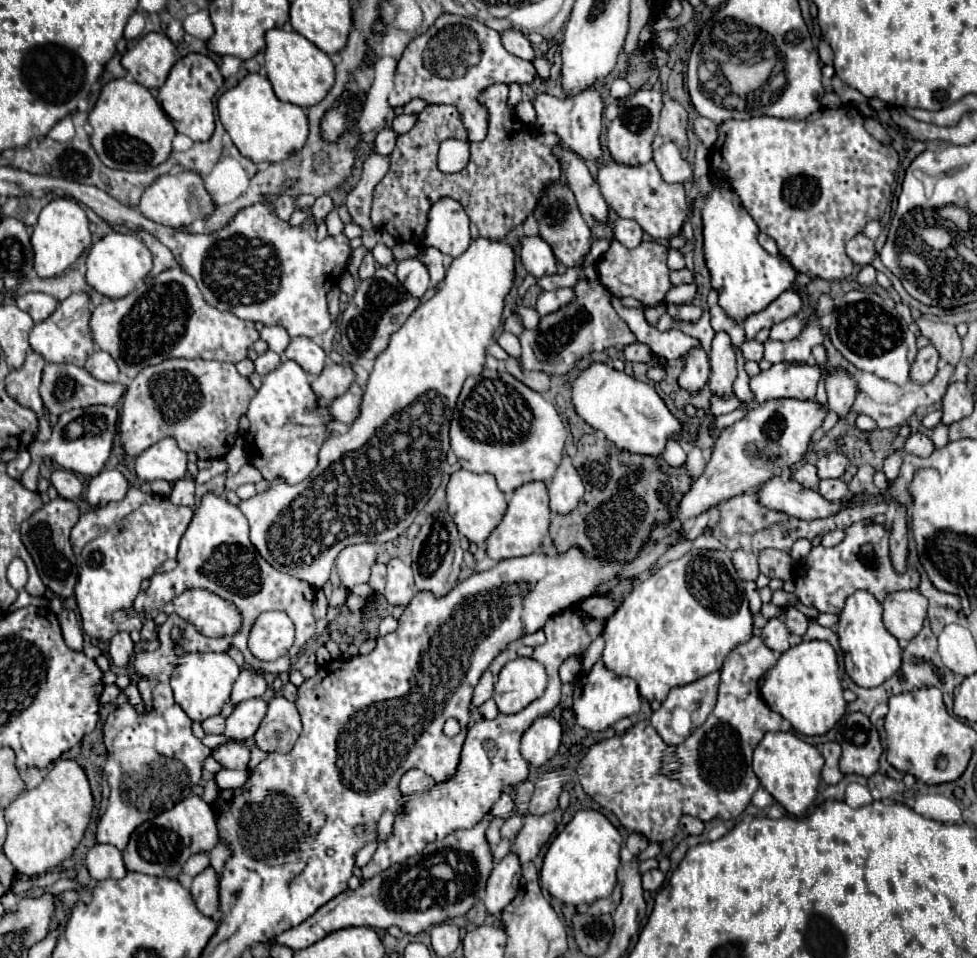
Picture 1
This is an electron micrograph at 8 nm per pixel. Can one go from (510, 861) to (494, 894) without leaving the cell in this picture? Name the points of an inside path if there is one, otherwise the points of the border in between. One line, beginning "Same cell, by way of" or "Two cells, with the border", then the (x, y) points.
Same cell, by way of (510, 871)

